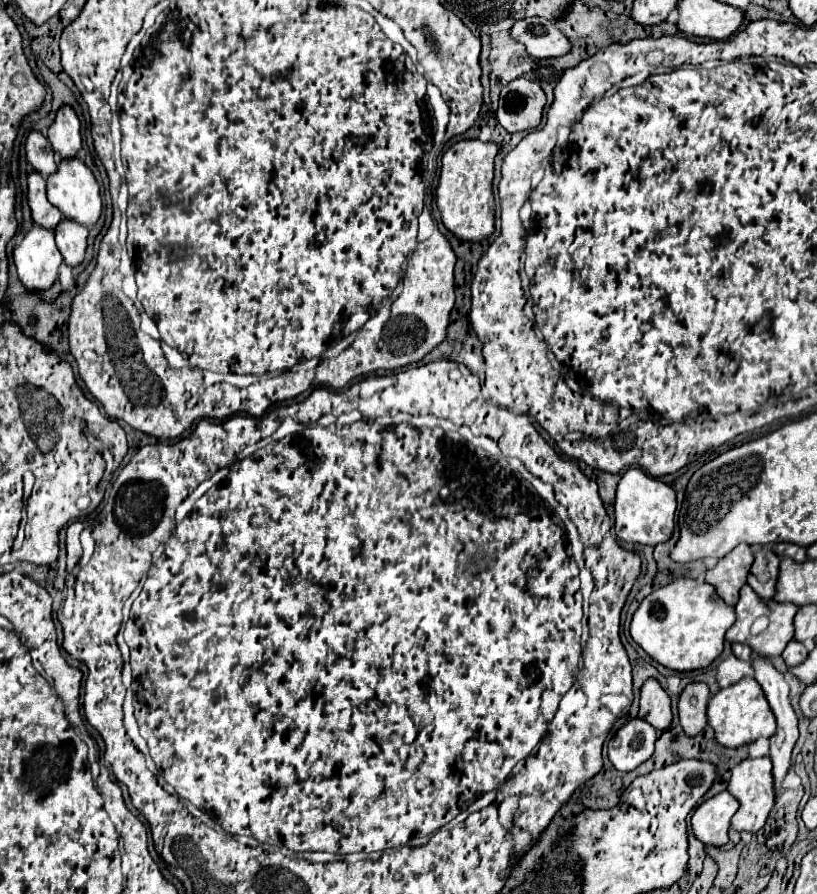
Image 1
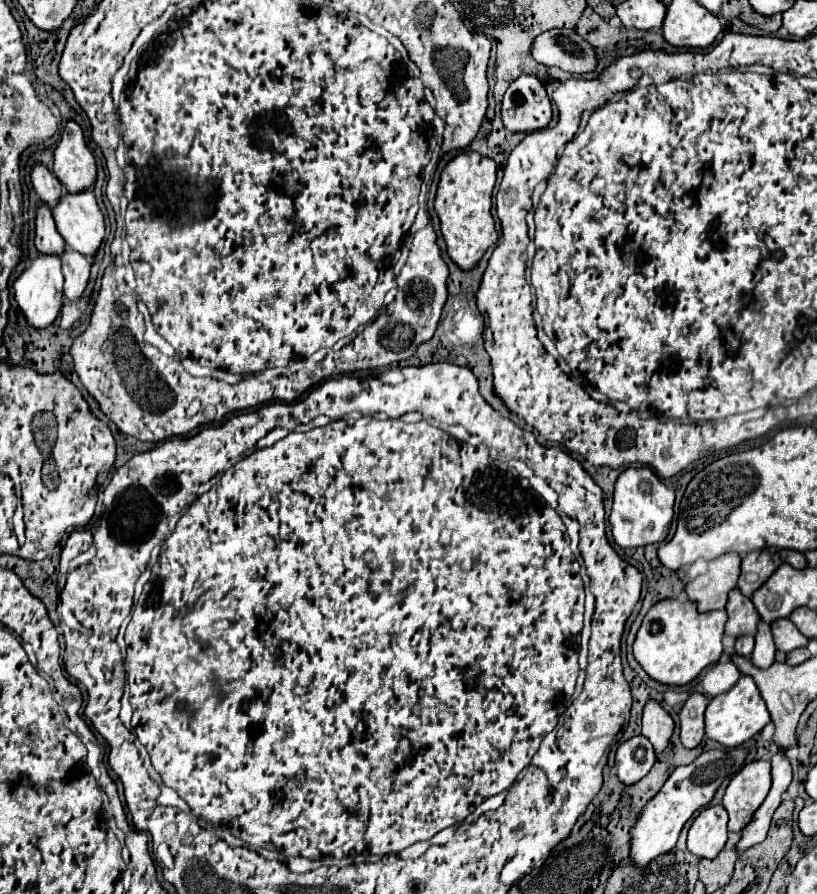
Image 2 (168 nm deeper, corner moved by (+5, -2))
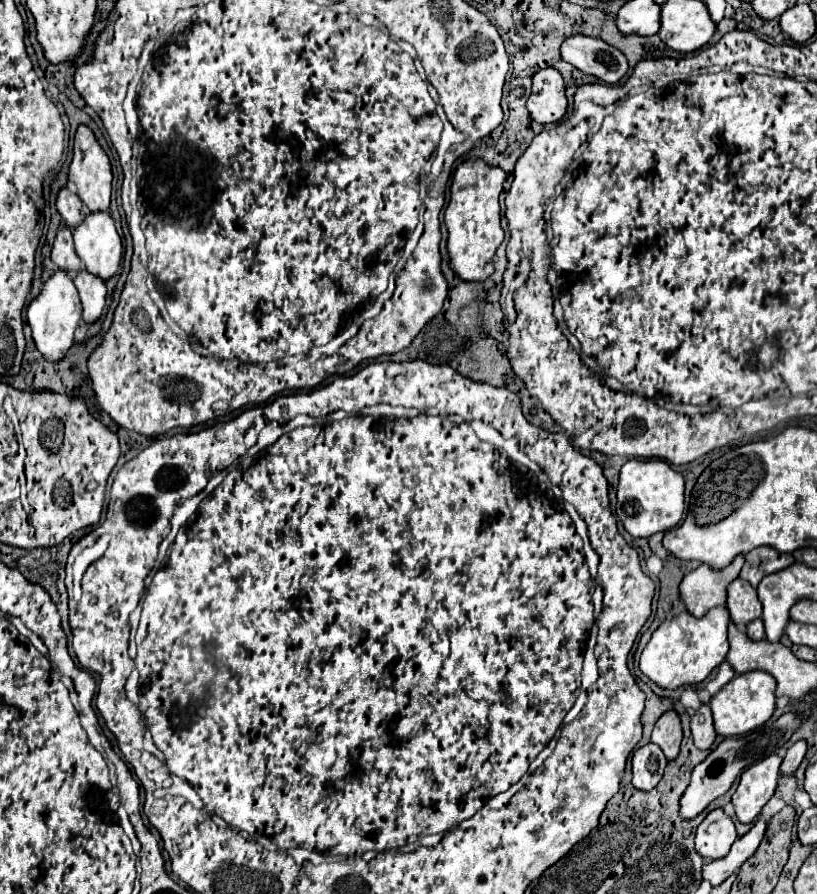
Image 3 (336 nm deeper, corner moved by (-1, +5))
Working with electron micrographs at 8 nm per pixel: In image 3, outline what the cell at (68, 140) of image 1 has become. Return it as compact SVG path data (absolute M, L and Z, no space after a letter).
M79 126L75 134L69 180L75 184L77 196L91 212L109 212L113 190L111 164L87 126Z

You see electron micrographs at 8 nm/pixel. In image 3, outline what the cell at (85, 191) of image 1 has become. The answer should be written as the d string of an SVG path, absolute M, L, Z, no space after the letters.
M105 212L89 214L75 230L75 252L85 264L85 270L101 278L103 282L119 272L123 258L121 236L115 230L115 222Z

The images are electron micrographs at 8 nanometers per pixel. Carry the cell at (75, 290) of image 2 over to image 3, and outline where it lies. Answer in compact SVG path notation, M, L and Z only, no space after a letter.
M81 270L75 278L73 278L77 290L79 290L79 298L83 304L83 322L87 326L95 324L105 308L105 298L107 298L107 288L103 284L103 280L99 280L97 276L89 274L87 270Z

